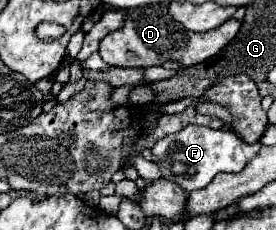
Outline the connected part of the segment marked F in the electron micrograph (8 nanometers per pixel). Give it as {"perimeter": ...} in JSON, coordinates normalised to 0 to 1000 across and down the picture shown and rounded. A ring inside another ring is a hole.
{"perimeter":[[[674,548],[667,565],[565,617],[551,661],[572,687],[572,730],[601,783],[638,791],[674,835],[703,835],[746,817],[768,791],[768,774],[797,748],[870,748],[913,696],[913,670],[942,652],[942,635],[942,617],[891,626],[826,557],[768,565],[739,548]]]}

